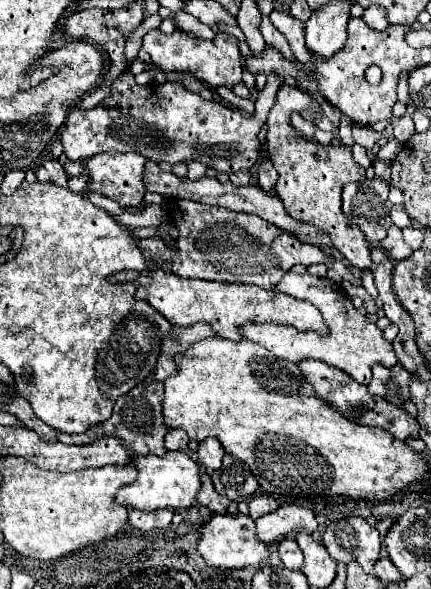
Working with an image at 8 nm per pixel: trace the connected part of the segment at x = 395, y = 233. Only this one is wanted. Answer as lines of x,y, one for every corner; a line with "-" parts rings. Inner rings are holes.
394,224
388,228
388,234
380,242
380,248
384,248
390,254
390,258
396,260
396,262
400,262
400,260
404,260
404,258
408,258
412,254
412,248
402,238
402,230
398,226
394,226

